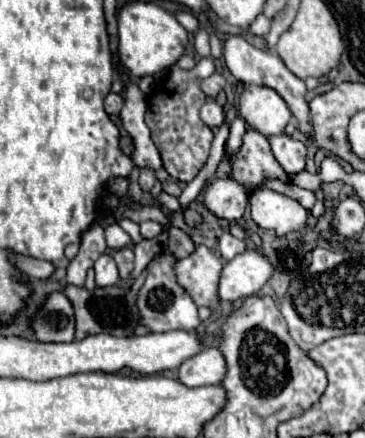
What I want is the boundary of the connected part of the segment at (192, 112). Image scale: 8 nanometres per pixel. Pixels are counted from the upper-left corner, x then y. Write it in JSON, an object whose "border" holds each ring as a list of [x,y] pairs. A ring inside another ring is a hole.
{"border":[[[202,58],[196,68],[182,70],[176,64],[168,70],[168,74],[154,86],[148,98],[146,124],[152,134],[152,142],[156,144],[164,170],[178,182],[190,182],[196,178],[200,168],[206,164],[210,146],[214,140],[214,132],[200,120],[198,112],[206,102],[204,92],[200,90],[200,82],[214,74],[214,60]],[[150,112],[154,116],[150,116]]]}

